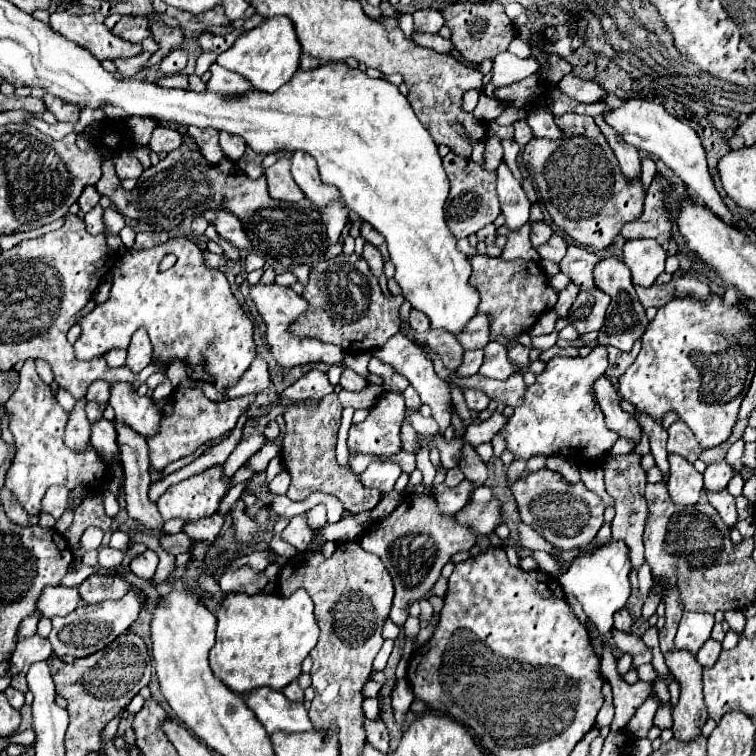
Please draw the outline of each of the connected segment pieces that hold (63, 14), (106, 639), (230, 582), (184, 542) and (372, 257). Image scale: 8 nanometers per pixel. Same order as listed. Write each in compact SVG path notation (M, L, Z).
M56 10L50 14L50 28L60 32L64 38L88 48L98 60L132 58L142 52L140 44L132 44L114 36L104 24L96 22L92 14L74 16L66 10Z
M128 592L120 600L106 600L92 606L84 604L64 618L52 618L52 632L48 640L54 648L54 654L56 656L70 654L74 658L84 658L94 654L96 650L102 650L104 646L108 646L112 640L116 640L120 634L124 634L132 626L132 622L140 614L140 608L142 608L140 598L134 592Z
M244 566L244 568L238 568L234 572L226 572L218 580L218 584L226 594L230 594L230 592L258 594L268 584L268 578L262 572L254 572L252 568Z
M184 532L160 536L160 546L162 546L168 554L172 554L172 556L178 556L178 554L182 554L182 552L188 552L190 544L194 544L194 542L192 542Z
M366 244L366 246L364 246L364 254L362 254L362 258L368 262L370 270L372 270L372 272L374 272L374 276L378 278L382 292L384 292L384 294L388 294L388 296L392 296L392 294L390 294L390 290L388 290L388 286L386 286L386 276L384 276L384 270L382 270L382 266L384 266L382 254L380 254L374 246Z

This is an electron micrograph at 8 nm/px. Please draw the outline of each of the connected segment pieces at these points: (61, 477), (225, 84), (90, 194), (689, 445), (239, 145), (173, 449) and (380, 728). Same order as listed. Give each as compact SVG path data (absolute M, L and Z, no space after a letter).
M26 360L20 370L20 386L4 404L6 412L10 414L9 429L14 437L15 446L18 446L16 458L12 460L6 472L6 488L16 496L20 506L28 514L40 512L40 500L44 492L58 484L72 490L78 484L88 484L92 488L100 486L106 476L106 466L94 450L86 450L82 454L72 452L64 444L64 430L68 422L68 414L62 410L50 386L44 384L36 372L34 360Z
M212 64L210 66L212 78L208 80L206 88L210 88L212 92L220 92L220 94L234 94L234 92L248 92L252 90L252 84L248 84L248 80L244 80L240 74L230 72L226 68L220 68L220 64Z
M88 186L88 188L84 188L84 192L80 194L78 204L80 204L80 208L82 208L84 212L88 212L88 210L92 210L92 208L98 204L98 200L100 200L98 190L96 190L94 186Z
M674 422L670 428L668 428L668 452L672 454L680 454L684 456L686 460L694 462L698 456L700 456L700 444L698 440L694 438L692 430L682 422Z
M220 132L220 148L224 152L224 158L228 158L230 162L238 162L244 156L246 144L244 144L244 140L240 140L240 136Z
M176 388L170 396L174 412L170 416L162 418L160 432L148 440L150 465L157 471L163 471L170 462L174 462L192 452L196 452L202 444L212 442L226 432L230 432L238 418L250 410L250 406L256 400L256 394L240 396L234 400L222 400L222 402L212 402L204 396L202 390L198 388Z
M366 718L364 720L364 730L366 730L366 740L374 748L378 748L380 752L388 752L388 730L386 730L382 718L378 718L378 720Z

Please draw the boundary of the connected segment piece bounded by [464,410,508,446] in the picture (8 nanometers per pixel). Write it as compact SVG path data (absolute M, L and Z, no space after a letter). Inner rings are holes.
M498 410L494 412L488 420L480 422L480 424L470 424L466 428L466 434L464 434L464 440L468 440L472 446L478 446L482 442L490 442L494 438L494 434L506 424L506 416Z

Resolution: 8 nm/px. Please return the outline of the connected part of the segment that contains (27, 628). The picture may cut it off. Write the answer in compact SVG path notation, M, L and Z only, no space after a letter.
M36 610L34 616L28 616L26 620L22 620L20 626L18 626L16 642L18 642L18 640L24 640L24 638L28 638L28 636L34 636L34 634L36 634L36 624L38 624L38 620L40 620L40 612L38 612L38 610Z

